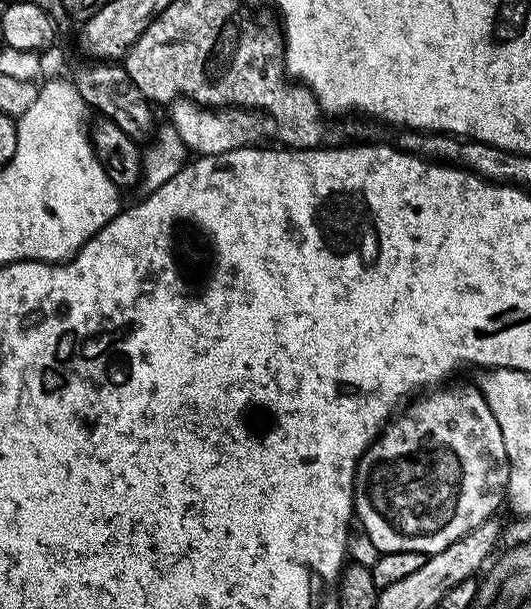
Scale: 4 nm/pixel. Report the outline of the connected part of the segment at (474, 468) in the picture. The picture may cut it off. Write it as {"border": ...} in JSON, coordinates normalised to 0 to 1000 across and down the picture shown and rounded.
{"border":[[[831,634],[821,640],[808,640],[798,647],[787,649],[772,662],[780,663],[763,678],[757,675],[746,686],[734,688],[718,714],[697,729],[691,741],[680,747],[680,757],[672,762],[672,791],[665,796],[665,837],[669,854],[676,862],[678,872],[687,874],[691,883],[699,883],[699,890],[706,890],[706,897],[719,908],[774,903],[776,906],[814,910],[842,903],[842,897],[849,897],[849,890],[872,883],[872,877],[895,870],[895,864],[902,864],[911,854],[923,852],[934,842],[928,839],[942,828],[947,828],[947,823],[953,819],[959,798],[959,754],[955,752],[955,739],[947,732],[947,706],[940,706],[940,693],[932,693],[932,680],[925,680],[917,660],[906,652],[896,635],[846,635]]]}

